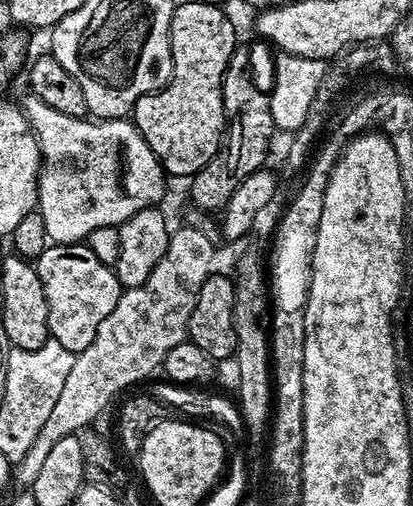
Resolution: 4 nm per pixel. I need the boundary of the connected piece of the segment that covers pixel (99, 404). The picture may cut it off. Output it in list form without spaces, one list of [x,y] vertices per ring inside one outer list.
[[[185,224],[182,227],[182,230],[174,229],[170,233],[167,252],[163,260],[155,264],[155,272],[151,272],[139,288],[122,289],[111,316],[99,324],[95,340],[91,340],[91,344],[74,357],[63,392],[59,392],[59,400],[55,400],[51,416],[47,416],[47,424],[35,438],[35,444],[31,444],[21,461],[16,463],[16,481],[18,478],[25,488],[32,487],[35,476],[39,476],[43,463],[47,461],[47,452],[51,452],[58,440],[93,424],[120,390],[151,377],[156,370],[158,373],[171,348],[186,341],[199,288],[203,288],[203,280],[207,280],[214,269],[215,243],[207,240],[207,236],[194,226]]]

